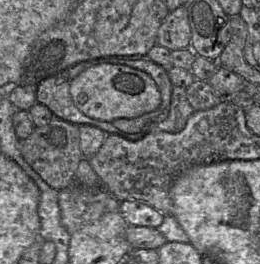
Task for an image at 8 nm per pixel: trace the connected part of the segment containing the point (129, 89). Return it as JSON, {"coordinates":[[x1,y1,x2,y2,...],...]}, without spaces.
{"coordinates":[[101,63,82,71,70,83,74,105,86,116,106,122,118,118,136,118,156,110,161,95,156,83,146,73,122,64]]}

